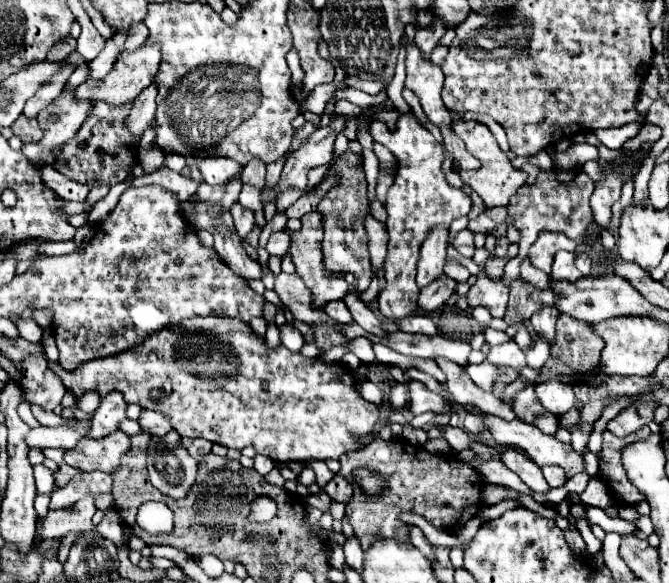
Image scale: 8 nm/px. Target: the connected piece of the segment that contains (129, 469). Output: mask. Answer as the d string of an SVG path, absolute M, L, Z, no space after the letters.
M138 433L130 437L132 447L128 449L128 453L124 453L124 457L120 459L120 467L112 473L112 479L114 479L112 497L122 521L128 527L132 527L140 539L152 545L152 535L142 531L136 523L138 507L144 501L156 499L156 489L150 485L148 479L140 477L140 465L146 465L148 437L150 437L148 433Z

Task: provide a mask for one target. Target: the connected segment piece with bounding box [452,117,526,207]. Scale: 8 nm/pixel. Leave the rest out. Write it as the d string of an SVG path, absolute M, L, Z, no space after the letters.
M458 117L454 123L452 123L452 129L456 131L456 135L466 143L466 149L480 161L480 169L476 169L472 175L468 171L458 171L460 179L464 183L468 183L470 179L470 189L476 191L482 201L486 203L486 207L500 207L500 205L508 205L510 197L526 183L526 173L518 171L516 167L512 167L510 159L506 157L506 153L498 147L494 135L490 133L490 129L482 123L476 123L476 121L466 121L462 117Z

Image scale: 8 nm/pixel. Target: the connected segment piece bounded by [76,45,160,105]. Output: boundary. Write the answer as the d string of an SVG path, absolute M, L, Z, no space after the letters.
M144 45L136 51L122 51L114 63L114 69L104 77L104 79L88 79L76 89L76 97L84 99L104 99L112 101L112 105L122 105L124 101L130 101L140 95L144 87L148 87L154 81L154 75L160 65L160 45Z

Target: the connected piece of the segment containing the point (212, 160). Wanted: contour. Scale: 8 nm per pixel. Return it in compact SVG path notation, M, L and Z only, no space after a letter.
M206 155L206 157L194 157L202 177L206 183L210 185L222 185L222 183L228 183L232 177L236 177L242 167L232 161L230 157L220 157L220 155Z

